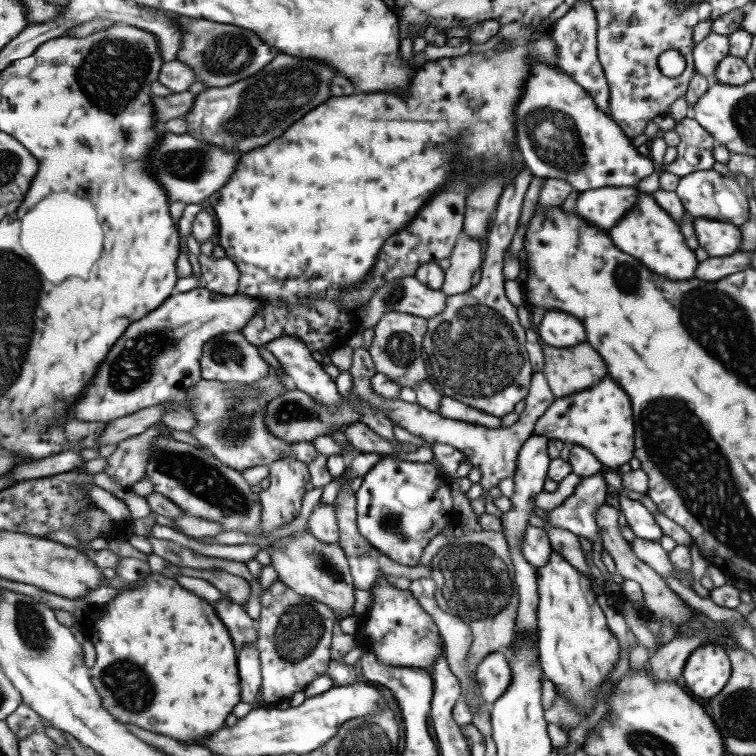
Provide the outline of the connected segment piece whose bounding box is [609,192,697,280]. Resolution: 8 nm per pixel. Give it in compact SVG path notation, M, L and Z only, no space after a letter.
M639 192L637 194L637 202L631 208L631 212L627 212L617 224L615 228L609 230L609 238L613 240L615 248L619 248L621 252L639 258L639 262L649 268L655 274L661 274L665 278L671 280L687 280L693 276L697 260L691 252L691 248L685 246L685 238L681 234L681 228L675 220L671 220L671 216L667 216L665 210L661 210L653 196Z

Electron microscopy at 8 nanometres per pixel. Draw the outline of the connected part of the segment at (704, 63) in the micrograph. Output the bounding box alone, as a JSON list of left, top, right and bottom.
[693,32,729,84]

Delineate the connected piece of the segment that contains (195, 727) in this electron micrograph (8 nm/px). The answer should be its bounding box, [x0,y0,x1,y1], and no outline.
[87,574,243,744]

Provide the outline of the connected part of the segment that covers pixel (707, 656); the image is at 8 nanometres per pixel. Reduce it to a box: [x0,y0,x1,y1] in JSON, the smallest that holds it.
[679,644,731,702]

